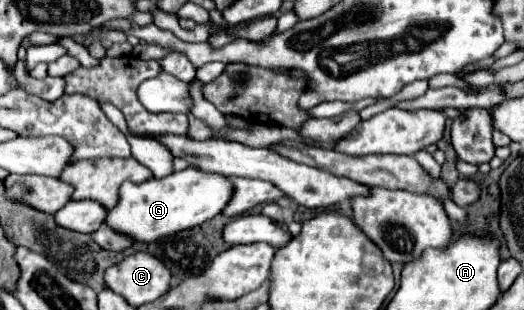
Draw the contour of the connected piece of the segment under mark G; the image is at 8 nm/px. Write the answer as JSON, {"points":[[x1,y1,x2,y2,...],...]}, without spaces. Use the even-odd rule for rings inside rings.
{"points":[[194,168,174,172,166,178,152,178,142,184,124,182,120,186,120,200,106,216,106,224,114,232,122,232,132,242,156,242,164,236,200,226,222,212,228,198,232,196,232,184,220,174,208,174]]}

